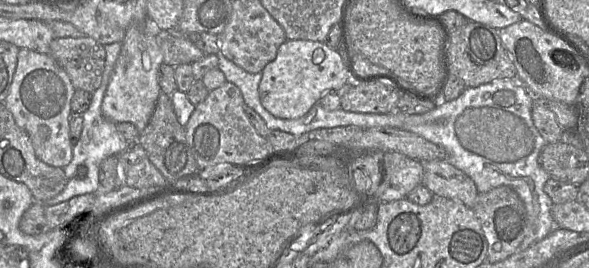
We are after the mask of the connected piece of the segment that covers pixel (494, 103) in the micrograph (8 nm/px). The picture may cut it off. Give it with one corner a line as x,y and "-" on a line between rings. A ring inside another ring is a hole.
218,53
218,68
228,82
236,85
246,105
255,110
270,130
281,130
302,135
320,128
357,126
363,129
393,127
415,133
443,147
447,161
467,174
479,193
486,193
499,186
512,188
522,200
526,211
525,237
518,251
524,251
545,238
556,227
551,215
553,202
543,187
550,178
539,164
539,155
547,144
535,127
531,109
534,96
517,79
495,79
477,87
466,87
454,100
442,100
436,107
423,114
393,111
387,114
357,113
339,108
334,111
316,103
304,116
297,119
276,118
261,104
259,83
262,72
249,73

